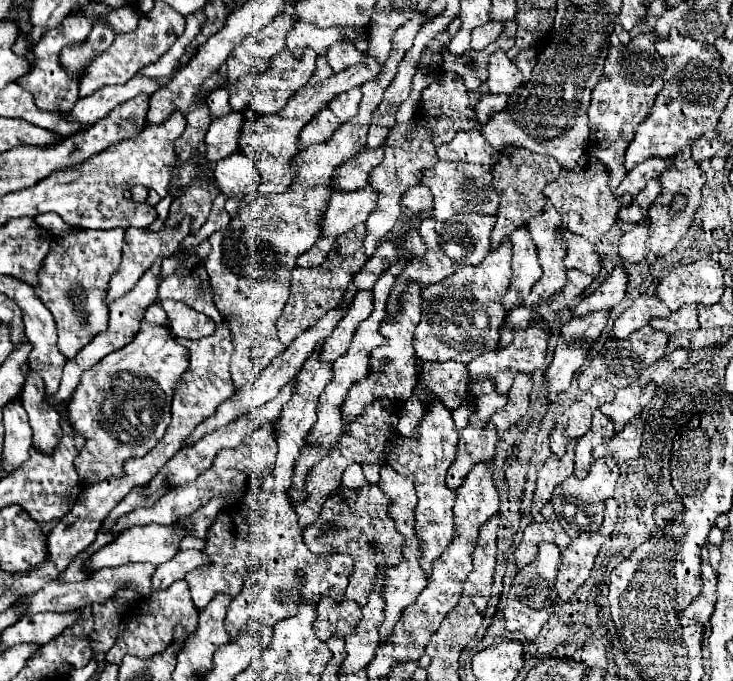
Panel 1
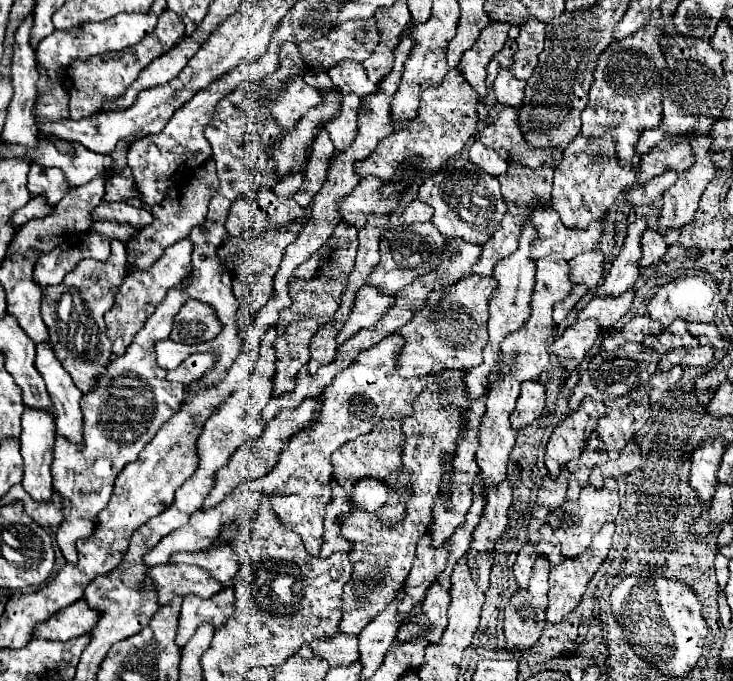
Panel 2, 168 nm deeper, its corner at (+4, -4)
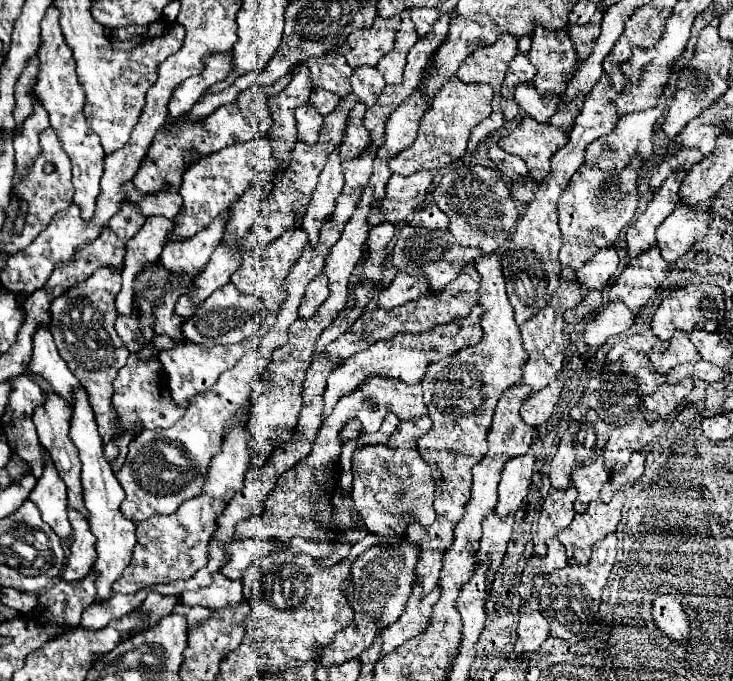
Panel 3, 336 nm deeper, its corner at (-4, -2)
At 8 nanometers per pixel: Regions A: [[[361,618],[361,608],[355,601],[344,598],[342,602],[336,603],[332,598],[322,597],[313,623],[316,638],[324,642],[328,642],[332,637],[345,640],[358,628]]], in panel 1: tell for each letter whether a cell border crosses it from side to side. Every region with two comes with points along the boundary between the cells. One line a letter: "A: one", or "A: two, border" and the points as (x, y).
A: one

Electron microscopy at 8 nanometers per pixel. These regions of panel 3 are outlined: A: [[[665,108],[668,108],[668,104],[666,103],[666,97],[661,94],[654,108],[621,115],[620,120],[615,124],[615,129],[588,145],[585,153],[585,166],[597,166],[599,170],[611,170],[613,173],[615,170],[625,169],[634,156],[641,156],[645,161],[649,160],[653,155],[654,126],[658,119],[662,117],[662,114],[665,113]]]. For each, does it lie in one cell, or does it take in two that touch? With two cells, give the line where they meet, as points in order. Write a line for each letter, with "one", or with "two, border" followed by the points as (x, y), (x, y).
A: one

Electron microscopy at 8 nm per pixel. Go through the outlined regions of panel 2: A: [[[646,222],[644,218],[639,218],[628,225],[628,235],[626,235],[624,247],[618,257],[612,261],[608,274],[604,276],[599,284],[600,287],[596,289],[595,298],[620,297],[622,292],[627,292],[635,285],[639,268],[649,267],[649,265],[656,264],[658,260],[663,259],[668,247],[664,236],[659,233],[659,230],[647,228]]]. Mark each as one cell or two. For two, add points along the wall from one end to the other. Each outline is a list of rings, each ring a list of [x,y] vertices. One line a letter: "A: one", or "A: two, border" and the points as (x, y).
A: two, border (647, 228), (640, 236), (639, 267)

